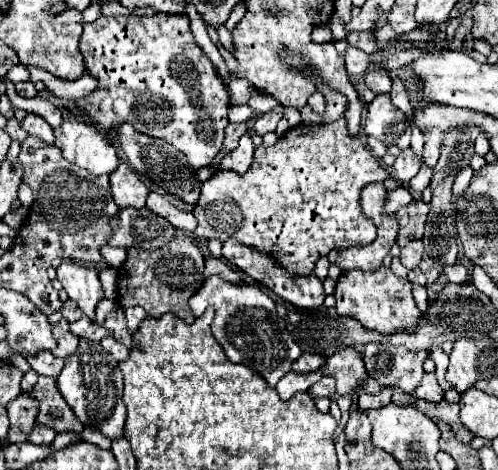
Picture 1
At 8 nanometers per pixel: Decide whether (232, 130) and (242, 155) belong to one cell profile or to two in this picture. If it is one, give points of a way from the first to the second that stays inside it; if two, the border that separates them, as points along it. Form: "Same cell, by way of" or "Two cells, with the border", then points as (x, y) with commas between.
Two cells, with the border (226, 153), (231, 152), (231, 150), (234, 150), (238, 146), (239, 138), (242, 135), (245, 135), (247, 132), (249, 132)

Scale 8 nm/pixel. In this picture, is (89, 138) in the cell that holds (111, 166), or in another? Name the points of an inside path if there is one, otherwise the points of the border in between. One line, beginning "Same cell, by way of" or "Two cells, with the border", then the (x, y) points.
Same cell, by way of (101, 153)

